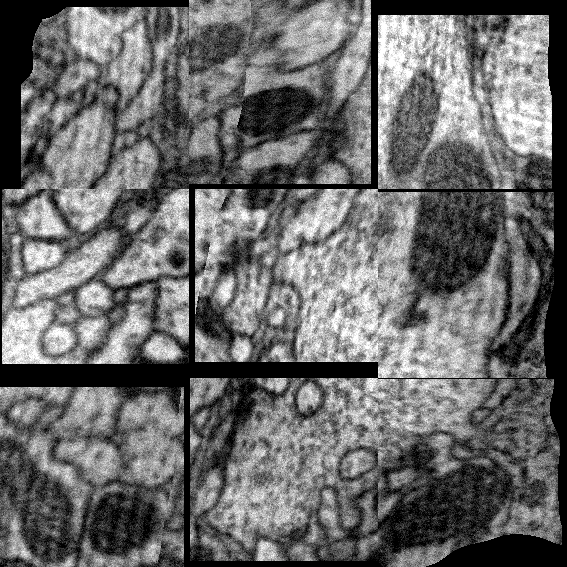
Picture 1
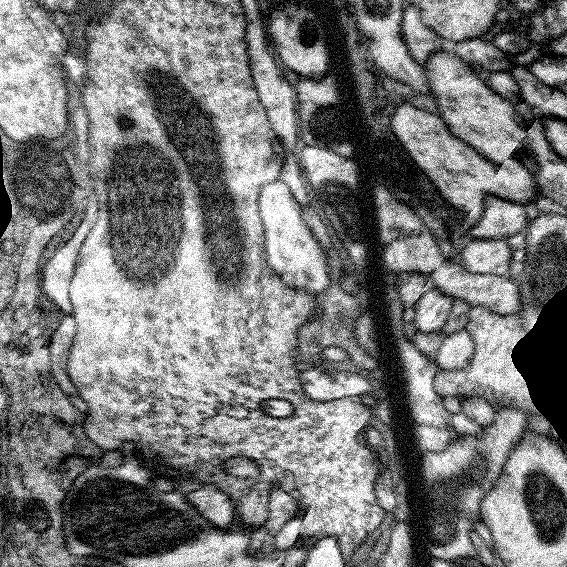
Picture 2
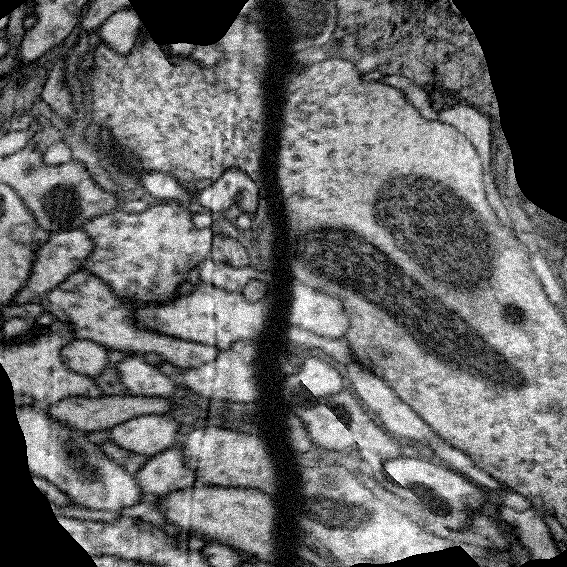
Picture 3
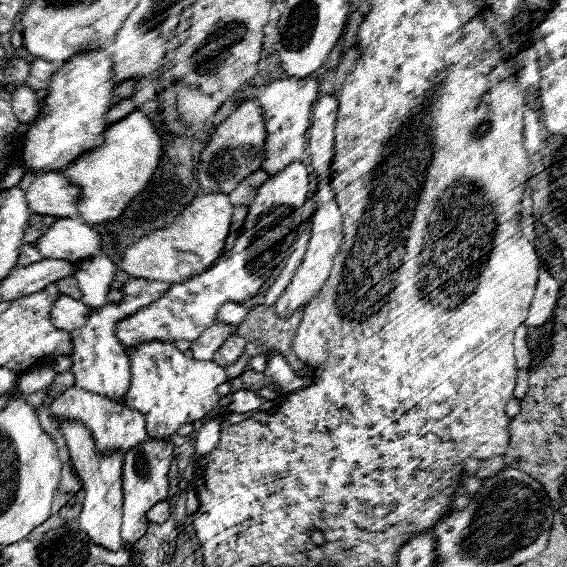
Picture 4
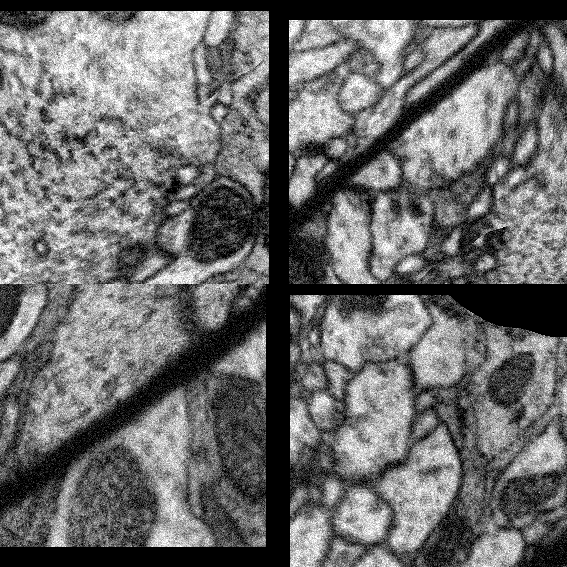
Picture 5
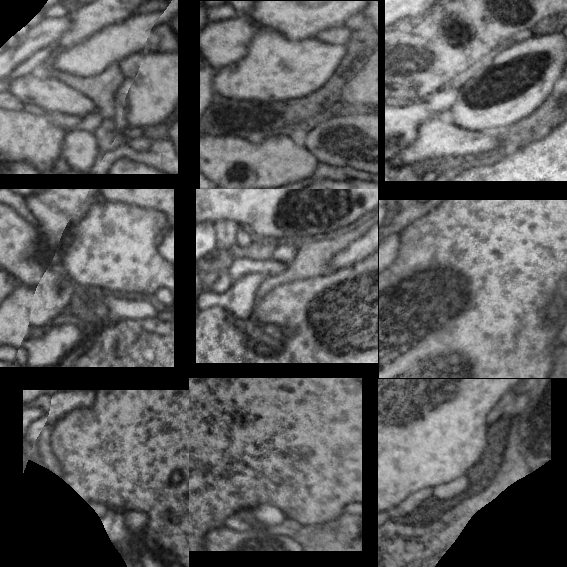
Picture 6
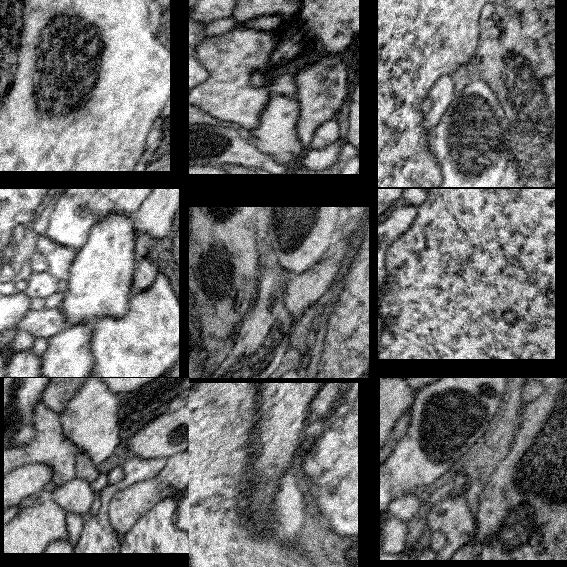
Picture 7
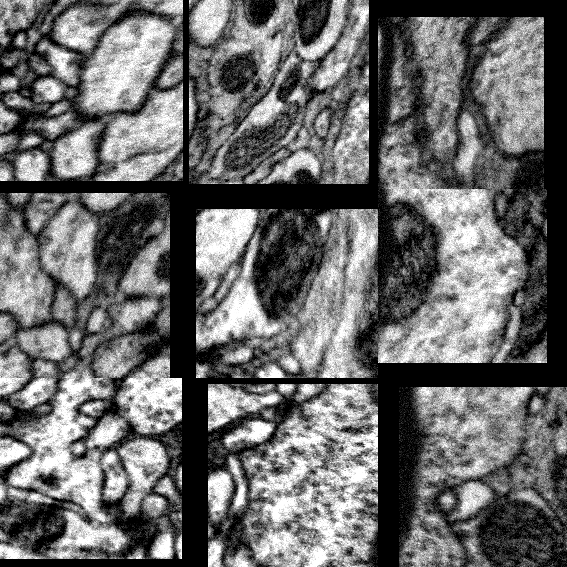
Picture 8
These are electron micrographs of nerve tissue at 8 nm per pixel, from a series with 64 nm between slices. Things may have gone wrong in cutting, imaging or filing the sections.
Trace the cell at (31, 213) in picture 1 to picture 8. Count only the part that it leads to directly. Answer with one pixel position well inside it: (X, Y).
(75, 158)

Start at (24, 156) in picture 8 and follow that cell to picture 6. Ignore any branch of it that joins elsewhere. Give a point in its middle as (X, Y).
(114, 44)

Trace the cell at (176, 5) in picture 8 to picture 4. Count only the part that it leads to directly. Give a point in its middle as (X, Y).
(79, 9)

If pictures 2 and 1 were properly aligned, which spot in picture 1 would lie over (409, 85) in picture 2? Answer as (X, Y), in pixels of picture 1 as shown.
(141, 118)

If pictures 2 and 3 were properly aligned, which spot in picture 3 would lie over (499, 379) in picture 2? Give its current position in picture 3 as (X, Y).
(23, 359)

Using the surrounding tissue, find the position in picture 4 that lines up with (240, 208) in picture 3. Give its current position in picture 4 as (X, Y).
(265, 378)

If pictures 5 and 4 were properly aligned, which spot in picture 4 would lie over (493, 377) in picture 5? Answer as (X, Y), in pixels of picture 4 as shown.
(193, 56)

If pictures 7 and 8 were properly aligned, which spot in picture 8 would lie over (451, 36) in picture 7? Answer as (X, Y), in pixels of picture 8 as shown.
(480, 437)

